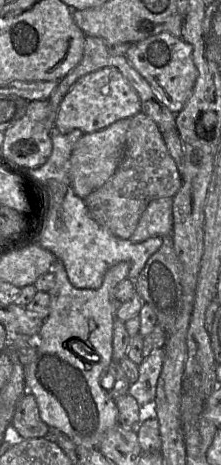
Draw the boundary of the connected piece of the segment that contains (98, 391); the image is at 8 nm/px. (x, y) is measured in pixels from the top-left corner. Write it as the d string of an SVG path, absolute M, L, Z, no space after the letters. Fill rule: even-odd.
M56 260L52 268L55 275L54 286L48 291L50 311L37 334L37 354L31 363L25 366L26 390L34 395L42 421L51 430L65 434L76 444L86 448L99 449L107 431L117 424L117 406L101 387L100 381L113 361L112 339L115 311L111 304L112 292L121 281L127 279L129 269L130 265L127 262L118 262L106 271L99 288L78 289L70 283L63 264ZM73 345L83 347L88 353L95 353L99 361L89 363L81 359L71 351Z

